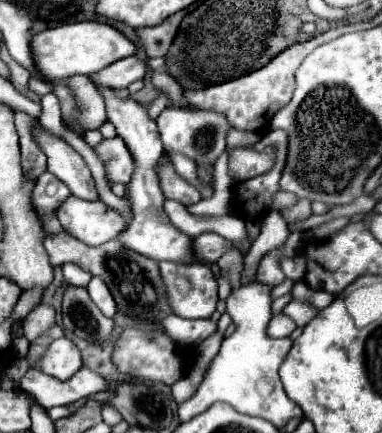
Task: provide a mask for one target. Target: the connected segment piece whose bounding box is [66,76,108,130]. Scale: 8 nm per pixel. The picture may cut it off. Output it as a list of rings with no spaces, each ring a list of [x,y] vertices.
[[[74,76],[74,78],[68,78],[66,82],[74,90],[76,100],[78,100],[80,108],[82,108],[80,122],[88,130],[98,130],[108,118],[106,118],[106,110],[104,110],[102,96],[98,94],[94,82],[88,76]]]

